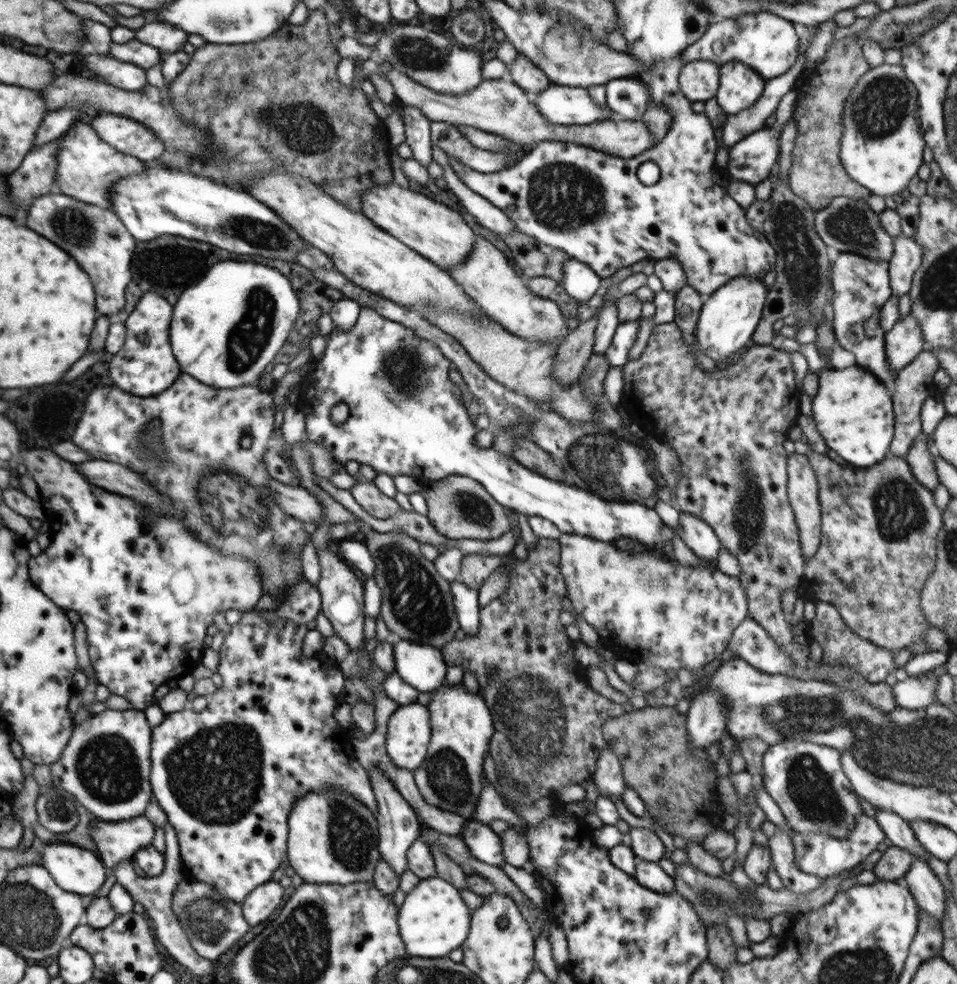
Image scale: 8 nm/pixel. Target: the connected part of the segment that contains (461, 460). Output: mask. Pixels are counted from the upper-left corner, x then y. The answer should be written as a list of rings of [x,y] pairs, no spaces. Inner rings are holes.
[[[361,307],[358,320],[351,330],[334,327],[330,338],[323,345],[326,350],[322,358],[312,359],[305,366],[295,407],[305,415],[308,440],[325,444],[334,460],[344,464],[356,461],[360,465],[372,467],[377,474],[386,474],[392,478],[405,475],[425,478],[429,482],[451,475],[472,478],[484,486],[498,505],[520,514],[541,516],[565,534],[586,536],[606,543],[631,538],[653,552],[662,554],[665,544],[677,542],[676,531],[662,523],[658,513],[642,503],[635,501],[621,504],[602,500],[573,485],[540,476],[493,447],[480,448],[475,442],[478,428],[468,417],[460,389],[448,377],[450,360],[433,342],[416,336],[413,330],[403,324],[388,320],[374,309]],[[340,402],[348,405],[349,415],[342,425],[335,425],[330,419],[330,410]]]

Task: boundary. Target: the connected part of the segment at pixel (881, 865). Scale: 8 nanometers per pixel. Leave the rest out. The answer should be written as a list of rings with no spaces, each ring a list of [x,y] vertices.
[[[892,845],[883,852],[873,872],[878,880],[896,881],[905,876],[916,859],[912,853]]]

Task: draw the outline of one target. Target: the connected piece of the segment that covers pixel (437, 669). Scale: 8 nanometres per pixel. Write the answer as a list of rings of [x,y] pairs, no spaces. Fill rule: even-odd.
[[[401,640],[393,644],[393,653],[395,673],[419,692],[432,694],[447,684],[448,668],[440,649]]]

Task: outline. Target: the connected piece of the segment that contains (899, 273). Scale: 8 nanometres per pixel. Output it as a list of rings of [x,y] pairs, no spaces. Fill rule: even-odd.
[[[903,235],[893,238],[893,254],[889,265],[889,285],[892,294],[900,298],[909,294],[914,273],[922,265],[924,252],[913,237]]]

